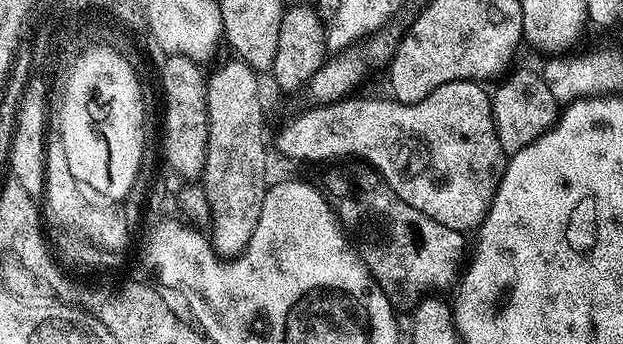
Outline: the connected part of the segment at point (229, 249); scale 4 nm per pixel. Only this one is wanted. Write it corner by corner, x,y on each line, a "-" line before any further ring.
231,58
207,77
208,149
202,173
202,187
212,203
214,225
210,230
213,248
221,254
239,254
250,242
262,214
262,202
270,187
268,152
264,149
264,104
260,101
261,77
239,58

